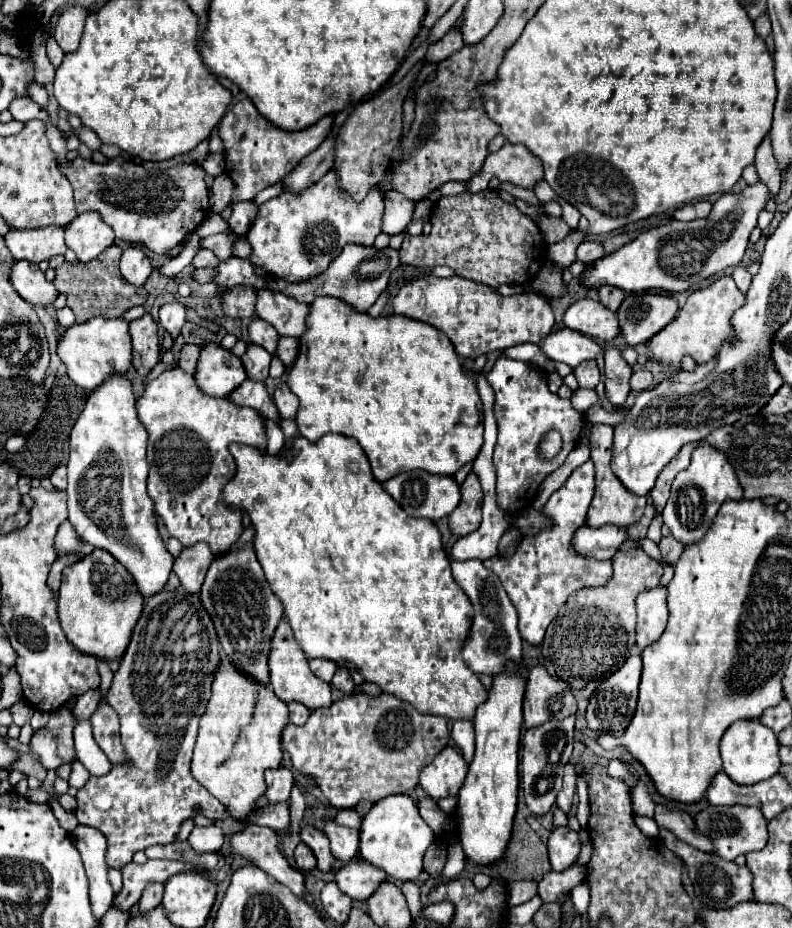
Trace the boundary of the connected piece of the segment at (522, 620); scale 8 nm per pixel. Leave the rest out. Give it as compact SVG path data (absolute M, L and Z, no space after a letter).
M587 461L577 467L571 477L543 505L541 513L551 521L549 527L539 531L537 535L523 537L513 555L483 561L483 565L501 579L505 591L509 593L519 613L519 633L531 645L541 645L549 623L557 617L559 609L563 607L569 595L583 587L597 587L601 583L607 583L613 575L611 561L587 559L579 555L573 547L573 535L579 527L585 525L593 493L595 469L593 461Z

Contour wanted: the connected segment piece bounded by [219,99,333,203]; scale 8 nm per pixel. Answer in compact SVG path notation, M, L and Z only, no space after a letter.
M249 99L235 103L219 125L219 137L225 143L225 173L233 181L231 203L253 201L253 197L261 189L279 183L287 173L295 169L295 165L305 155L313 153L329 137L331 127L333 127L333 117L327 115L311 127L291 133L269 123Z

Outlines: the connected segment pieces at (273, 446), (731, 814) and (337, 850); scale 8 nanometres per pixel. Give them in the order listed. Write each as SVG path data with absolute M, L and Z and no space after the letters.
M268 419L265 421L266 433L268 436L267 452L274 455L285 445L285 435L283 435L279 423L271 423L271 420Z
M735 805L735 807L707 807L697 815L697 831L705 833L715 843L715 853L723 859L735 859L737 855L745 855L749 851L759 851L767 843L767 819L761 809Z
M329 817L323 821L321 831L329 837L331 851L335 855L335 859L347 863L357 857L357 851L359 851L359 831L357 829L337 825L335 819Z

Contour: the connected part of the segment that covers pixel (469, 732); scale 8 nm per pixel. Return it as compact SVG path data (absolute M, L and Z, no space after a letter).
M453 721L451 737L453 737L455 745L461 749L465 761L471 763L471 761L473 761L473 755L475 755L475 733L473 733L473 723L471 723L471 721Z

